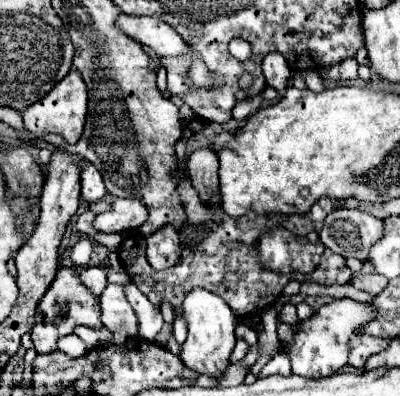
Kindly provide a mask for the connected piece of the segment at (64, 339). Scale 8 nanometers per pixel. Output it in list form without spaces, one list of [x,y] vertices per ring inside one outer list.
[[[67,334],[67,336],[61,336],[59,342],[57,342],[57,348],[65,354],[69,354],[71,358],[79,358],[83,356],[83,352],[87,352],[87,346],[85,342],[77,336],[77,334]]]

